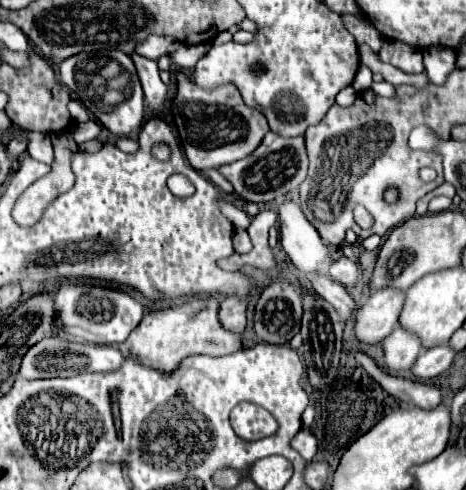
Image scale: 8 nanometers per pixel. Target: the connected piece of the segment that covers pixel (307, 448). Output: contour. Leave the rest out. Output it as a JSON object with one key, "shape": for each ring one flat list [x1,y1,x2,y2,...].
{"shape":[[302,427,291,440,291,447,306,461,311,461,317,452,317,438,307,428]]}

